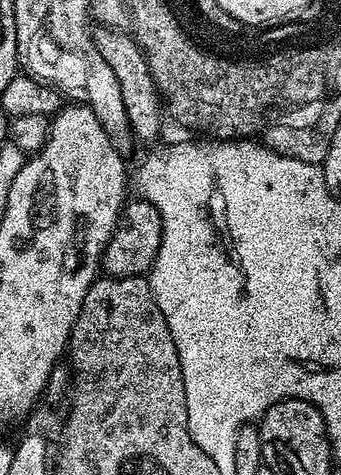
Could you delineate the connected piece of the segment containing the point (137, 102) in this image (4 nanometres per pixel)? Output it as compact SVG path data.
M102 26L96 27L93 35L101 58L109 62L113 74L117 77L117 86L121 86L121 99L125 102L125 114L129 118L134 139L136 141L157 139L159 127L163 124L163 116L165 120L165 108L161 103L159 87L155 84L153 74L149 70L149 62L139 48L139 43L134 35L126 31Z

